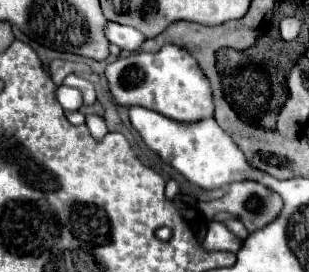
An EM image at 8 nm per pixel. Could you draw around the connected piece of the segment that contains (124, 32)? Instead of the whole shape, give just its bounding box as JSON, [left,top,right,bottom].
[105,23,147,51]

